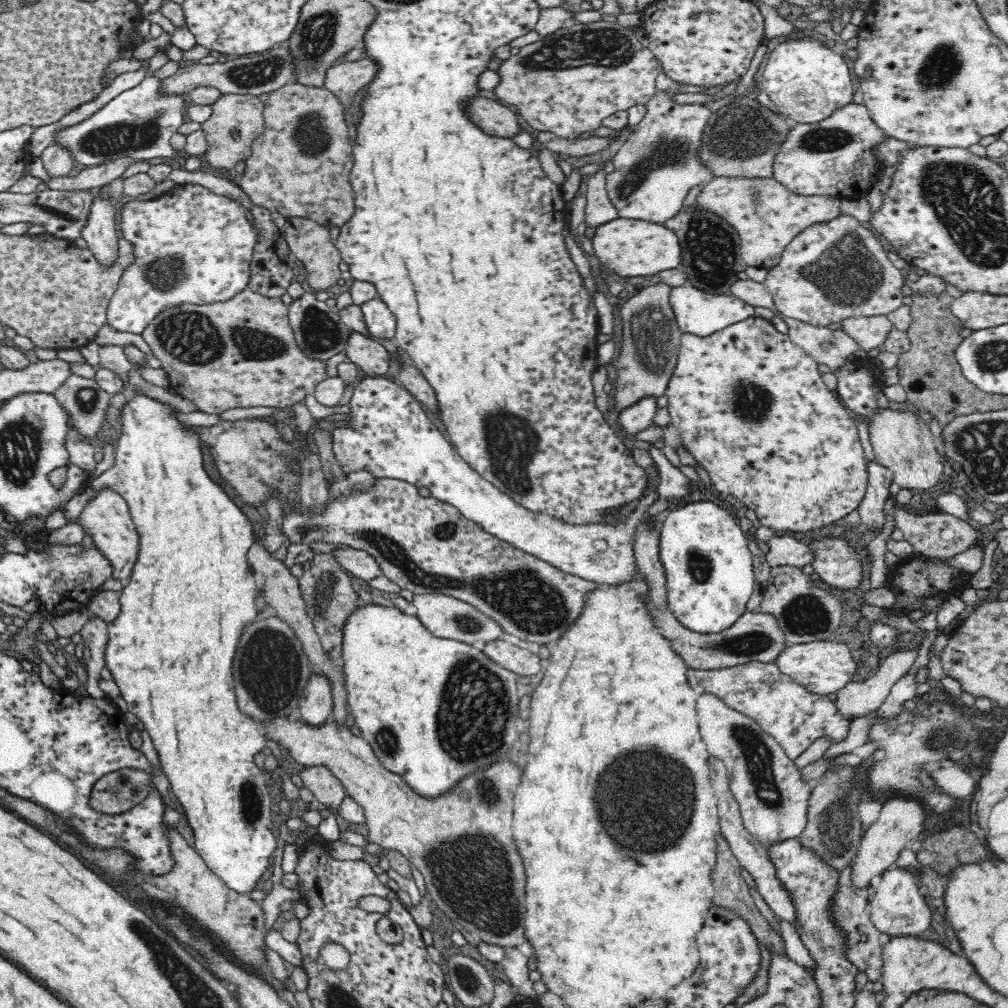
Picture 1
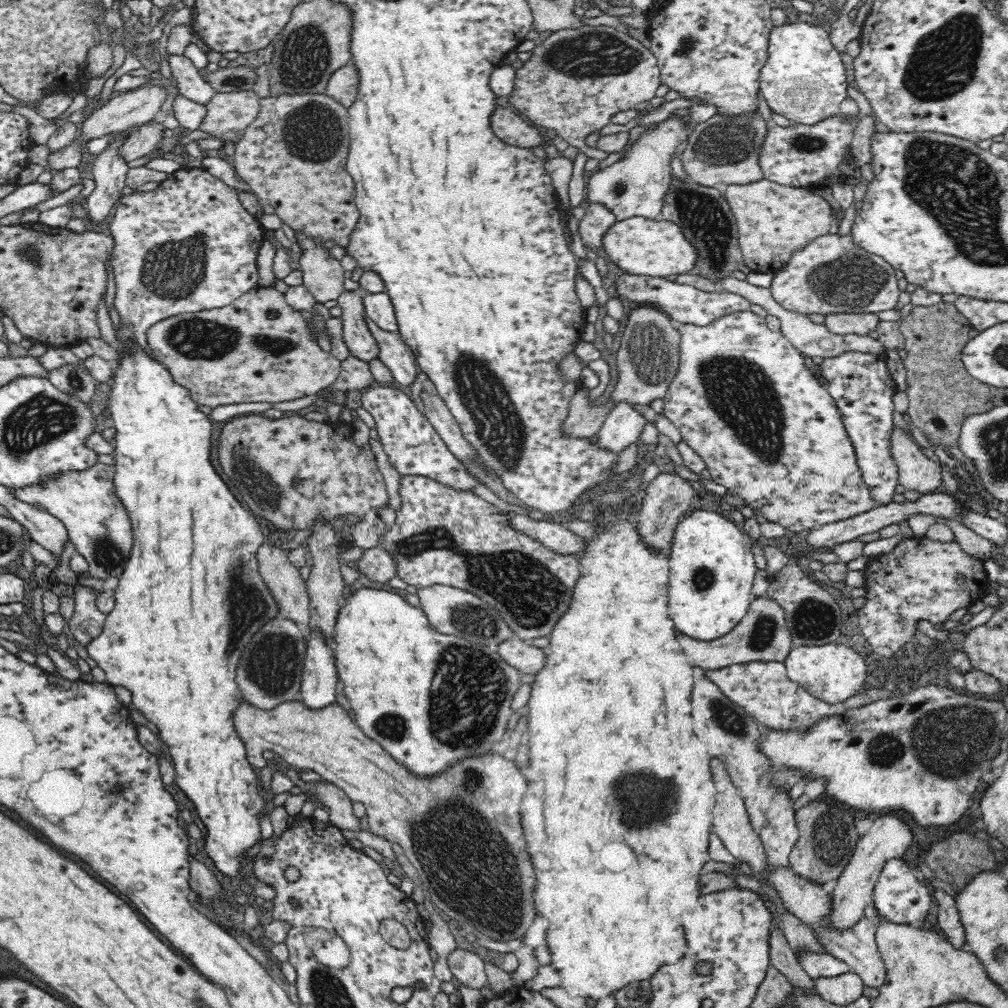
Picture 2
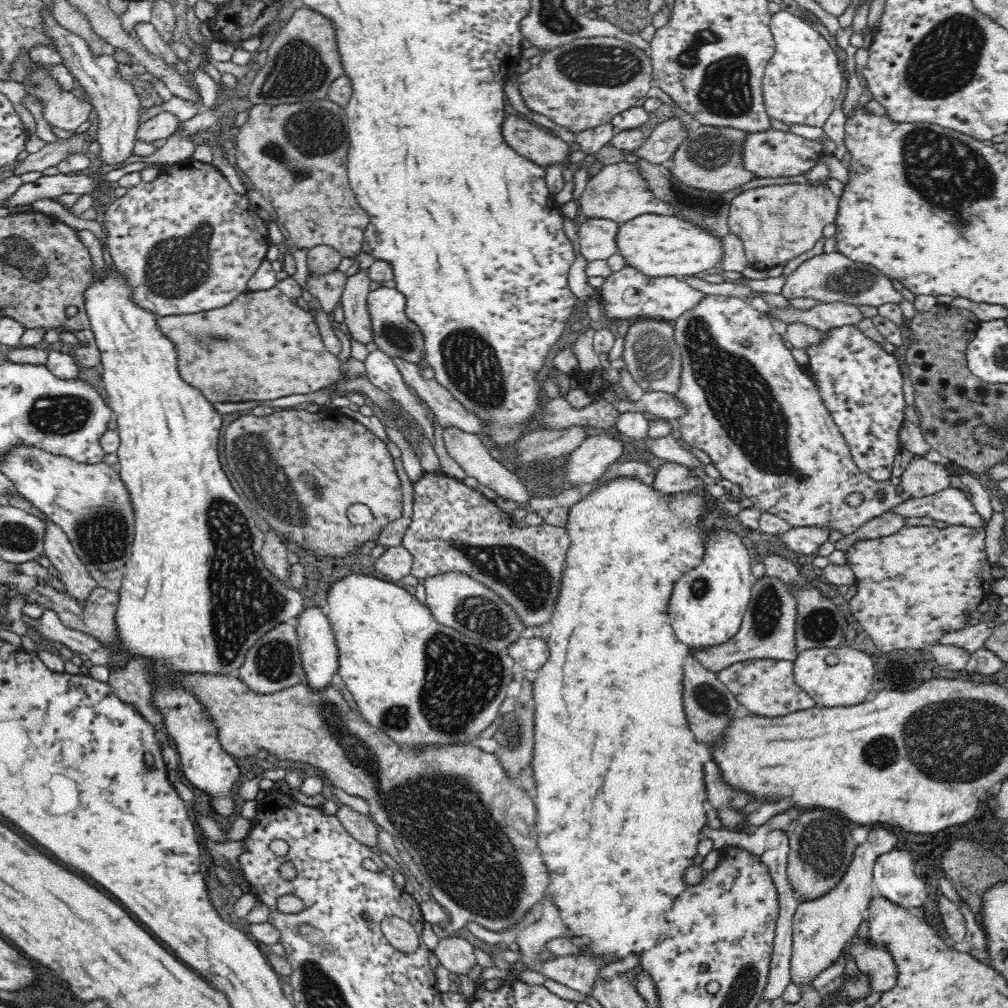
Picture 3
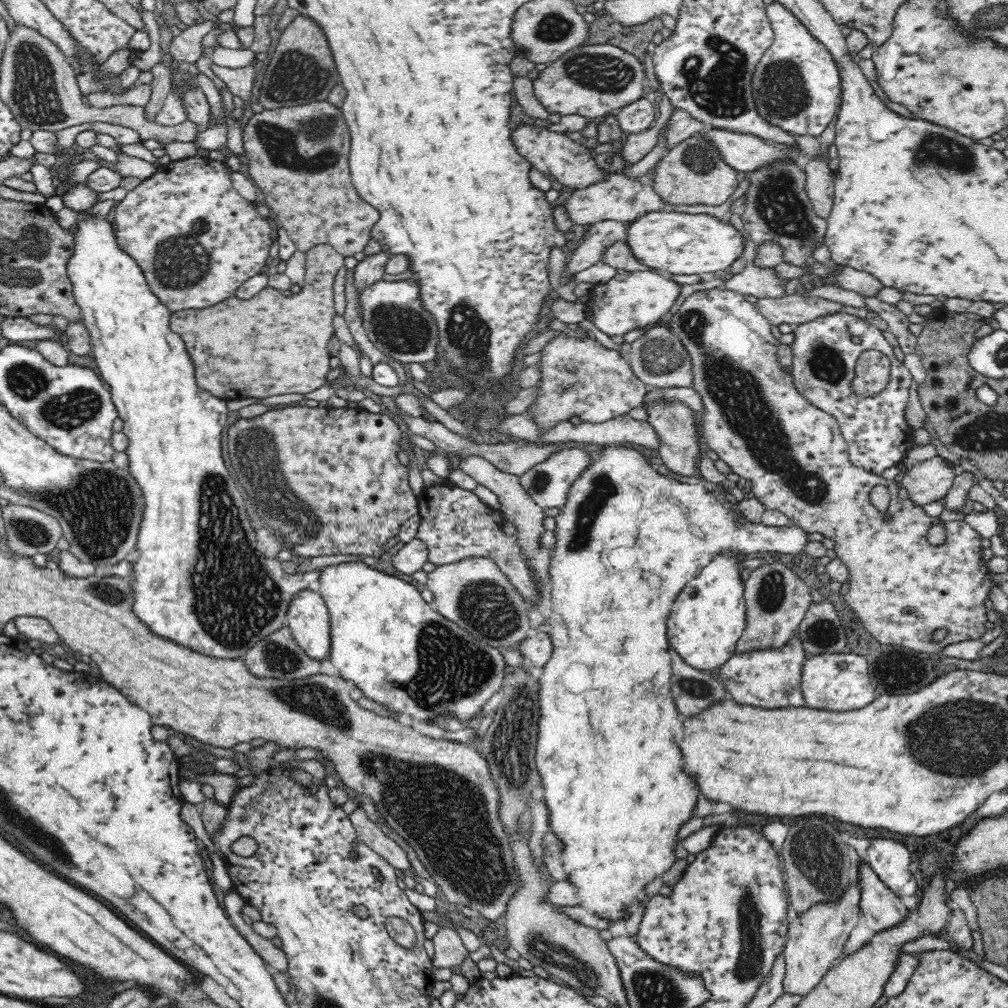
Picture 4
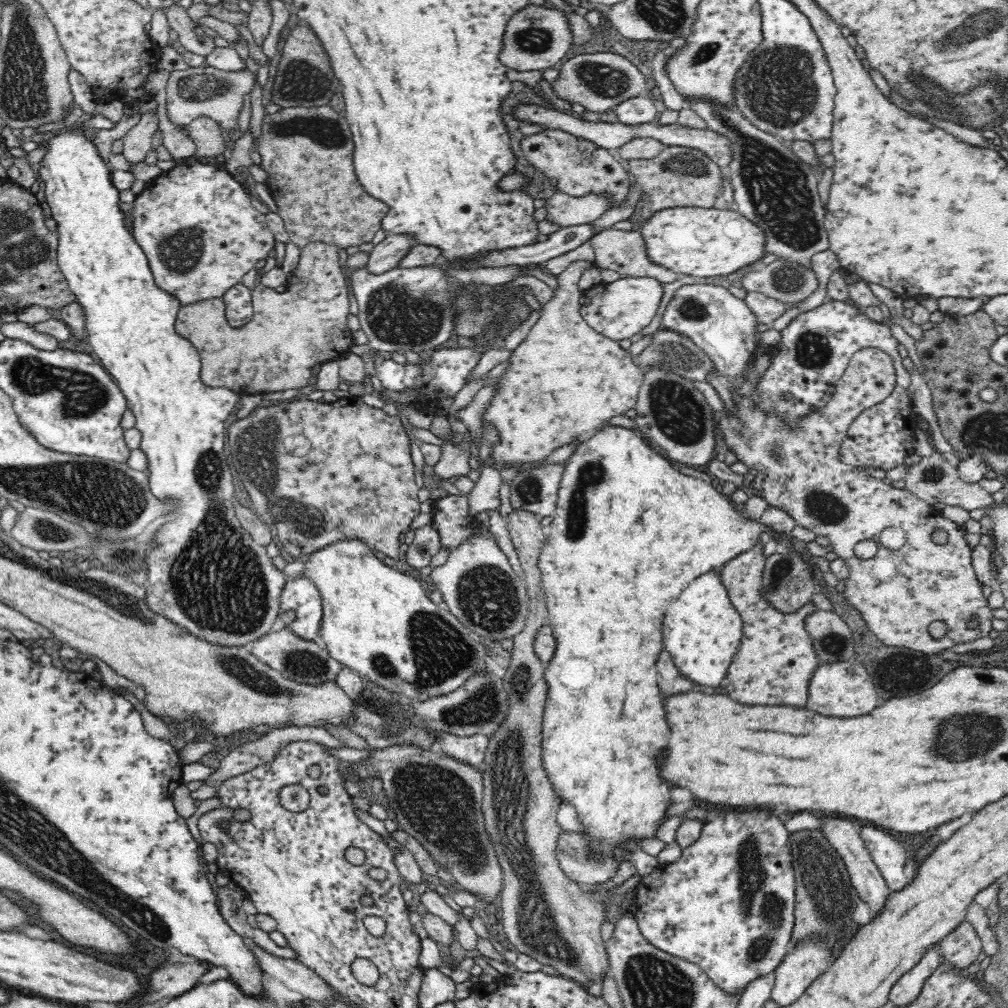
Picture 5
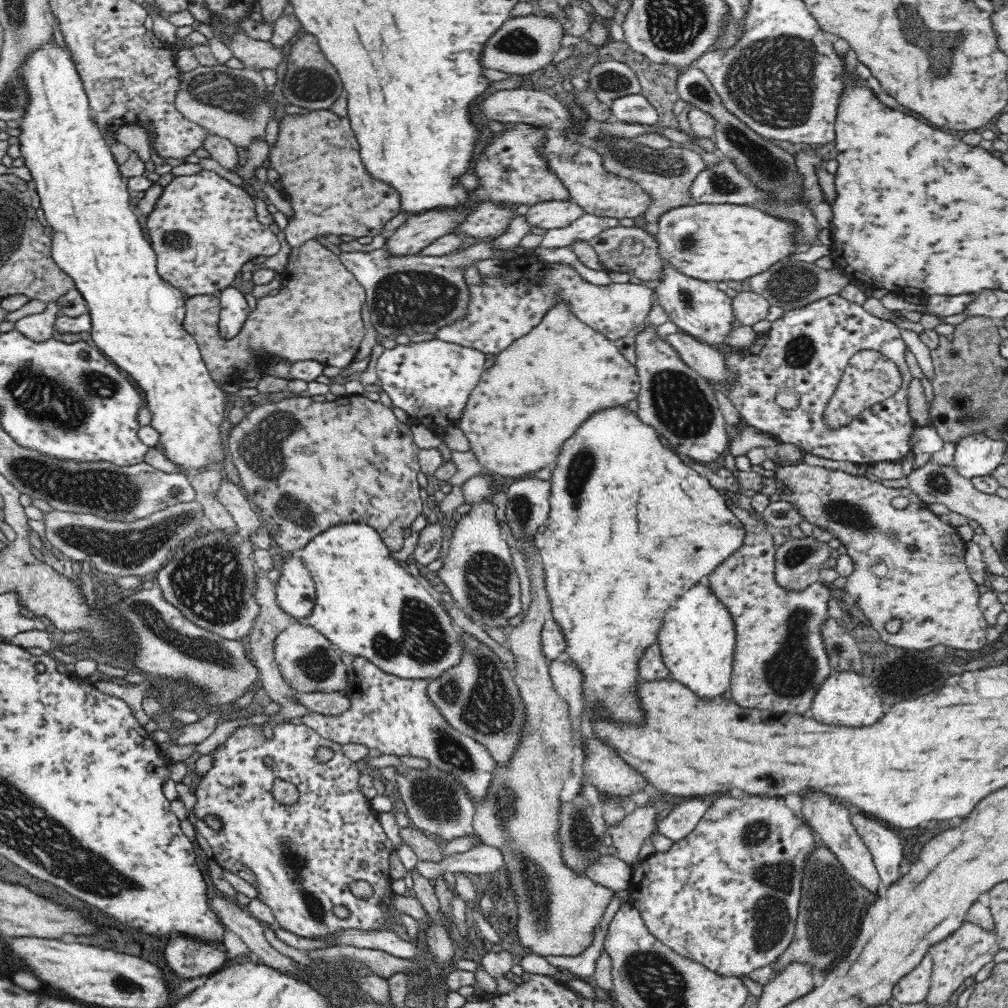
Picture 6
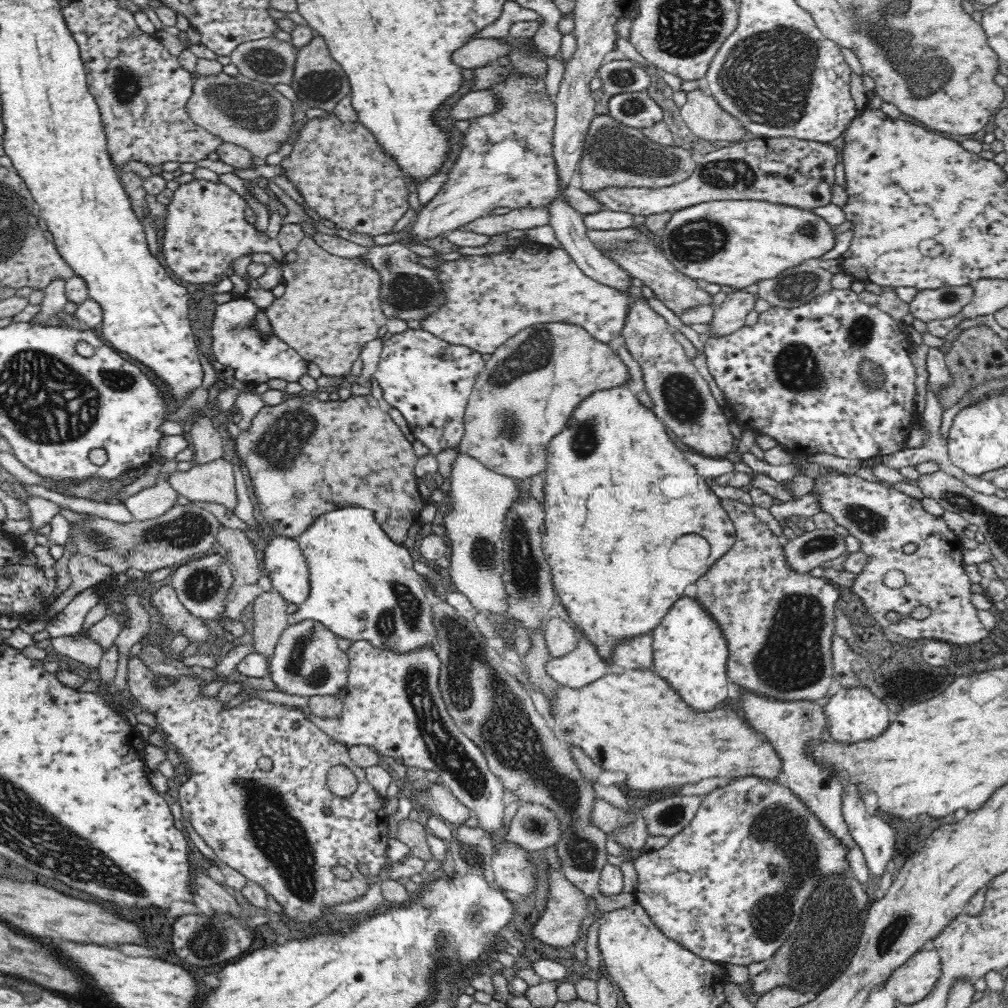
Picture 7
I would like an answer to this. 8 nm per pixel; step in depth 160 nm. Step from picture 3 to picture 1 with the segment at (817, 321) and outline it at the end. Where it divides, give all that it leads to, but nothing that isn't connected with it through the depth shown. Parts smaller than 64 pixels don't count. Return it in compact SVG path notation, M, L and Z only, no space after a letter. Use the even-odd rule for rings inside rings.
M886 315L857 316L840 322L840 330L851 336L864 351L882 345L893 326Z

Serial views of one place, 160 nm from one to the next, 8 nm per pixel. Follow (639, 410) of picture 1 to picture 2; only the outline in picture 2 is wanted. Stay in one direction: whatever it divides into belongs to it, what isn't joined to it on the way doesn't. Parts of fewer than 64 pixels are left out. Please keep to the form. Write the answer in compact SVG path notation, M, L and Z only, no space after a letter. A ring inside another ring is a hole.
M617 403L609 412L602 428L596 434L596 447L618 455L632 443L639 443L639 436L649 421L628 403Z

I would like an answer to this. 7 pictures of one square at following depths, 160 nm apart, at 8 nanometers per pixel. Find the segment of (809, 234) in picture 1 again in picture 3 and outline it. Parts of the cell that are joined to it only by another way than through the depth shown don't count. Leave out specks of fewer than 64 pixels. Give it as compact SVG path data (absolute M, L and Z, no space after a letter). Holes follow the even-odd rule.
M835 250L830 254L822 253L801 263L795 271L787 276L782 295L788 300L804 297L815 298L822 302L880 306L880 304L888 304L888 302L900 304L903 297L899 291L884 273L880 273L872 265L856 264Z

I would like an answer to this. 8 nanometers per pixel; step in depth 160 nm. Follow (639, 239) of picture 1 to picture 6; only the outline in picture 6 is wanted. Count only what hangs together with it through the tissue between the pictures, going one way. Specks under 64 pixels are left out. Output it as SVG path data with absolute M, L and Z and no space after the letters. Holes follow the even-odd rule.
M695 203L666 212L658 222L660 230L654 236L659 242L659 255L677 271L697 280L717 284L728 281L744 281L751 276L766 272L773 264L800 252L795 234L798 223L768 215L761 206L744 204Z

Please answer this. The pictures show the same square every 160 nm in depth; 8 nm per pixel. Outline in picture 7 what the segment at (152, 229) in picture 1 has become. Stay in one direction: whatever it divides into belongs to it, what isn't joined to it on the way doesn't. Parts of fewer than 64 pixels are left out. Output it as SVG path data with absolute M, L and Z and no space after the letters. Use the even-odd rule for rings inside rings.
M196 179L184 184L174 192L174 200L167 207L162 252L168 268L184 282L215 285L230 268L230 262L244 254L269 252L275 260L283 262L285 254L278 241L256 232L245 217L247 202L221 181L215 184Z

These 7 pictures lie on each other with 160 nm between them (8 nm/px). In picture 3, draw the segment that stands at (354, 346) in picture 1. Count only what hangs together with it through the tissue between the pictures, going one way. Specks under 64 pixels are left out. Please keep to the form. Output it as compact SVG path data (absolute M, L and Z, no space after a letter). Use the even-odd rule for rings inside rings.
M359 268L347 276L347 282L341 296L345 321L352 338L362 344L372 342L371 318L367 309L367 297L370 295L372 278L369 268Z

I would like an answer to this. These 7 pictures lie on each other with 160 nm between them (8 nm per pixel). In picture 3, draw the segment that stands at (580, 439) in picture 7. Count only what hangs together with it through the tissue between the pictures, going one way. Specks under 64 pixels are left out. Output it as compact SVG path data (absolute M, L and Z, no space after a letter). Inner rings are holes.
M616 476L610 480L596 481L590 487L585 488L582 493L582 498L572 506L568 511L568 518L564 529L568 533L568 550L566 550L566 560L564 560L564 570L562 570L562 576L560 576L560 592L558 592L556 606L554 606L554 612L551 616L552 631L550 636L546 639L549 647L549 658L547 664L538 670L537 678L533 681L534 690L534 702L536 703L535 708L535 721L534 721L534 732L535 740L533 748L533 759L532 768L534 768L534 776L536 776L536 798L534 798L534 804L536 804L536 832L538 832L538 844L544 852L544 864L546 868L550 870L550 886L548 890L552 892L554 896L554 904L560 910L560 915L567 924L569 931L567 932L570 936L576 936L576 938L584 938L583 942L587 942L587 951L583 954L589 954L590 956L613 956L616 960L620 958L626 958L630 956L632 952L640 954L648 948L652 948L660 938L662 934L668 930L668 922L664 920L664 912L668 908L672 908L676 896L686 888L687 884L684 884L682 876L684 876L684 870L688 866L692 866L692 858L696 856L696 846L698 846L698 840L702 837L700 833L700 828L707 824L706 821L706 810L704 810L704 800L706 800L706 784L704 784L704 764L708 760L708 750L704 746L700 746L694 738L694 734L690 732L688 728L688 722L686 722L686 714L684 714L684 706L682 706L682 678L684 678L684 660L686 654L689 654L689 650L686 650L678 640L676 640L676 634L670 626L670 618L668 618L668 607L671 599L671 594L676 584L676 581L696 568L704 558L705 555L705 538L696 527L698 523L703 518L703 516L708 512L707 504L708 495L705 491L697 492L695 490L682 490L682 492L672 492L672 494L666 494L665 492L658 492L653 484L646 484L642 482L639 478L635 476ZM792 527L788 532L776 535L777 540L788 549L800 554L812 554L828 540L830 529L826 527Z

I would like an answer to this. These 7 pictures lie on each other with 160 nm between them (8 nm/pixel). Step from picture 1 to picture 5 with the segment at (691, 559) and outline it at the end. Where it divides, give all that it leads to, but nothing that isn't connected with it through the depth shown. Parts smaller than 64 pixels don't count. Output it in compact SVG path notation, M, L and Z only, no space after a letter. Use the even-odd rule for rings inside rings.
M705 572L684 588L682 596L664 616L664 650L670 652L674 665L684 677L704 688L716 688L726 678L726 670L739 650L743 638L741 616L728 599L720 575Z

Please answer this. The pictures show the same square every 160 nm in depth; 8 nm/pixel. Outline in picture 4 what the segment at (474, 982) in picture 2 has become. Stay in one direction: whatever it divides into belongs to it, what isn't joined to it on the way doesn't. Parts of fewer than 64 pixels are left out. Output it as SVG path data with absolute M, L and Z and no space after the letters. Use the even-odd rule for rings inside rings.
M438 926L438 931L432 940L435 948L433 965L436 968L458 970L462 960L468 956L469 952L456 930Z

